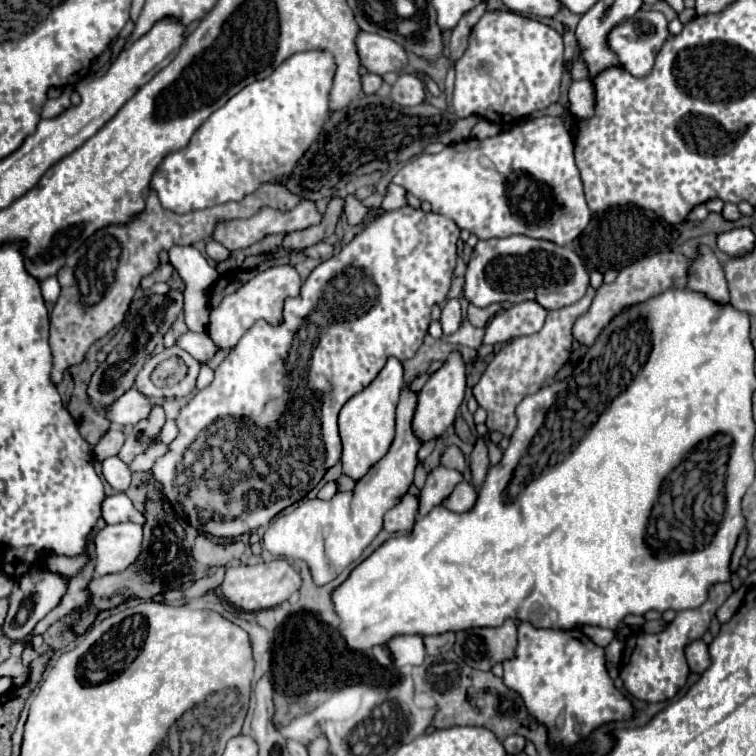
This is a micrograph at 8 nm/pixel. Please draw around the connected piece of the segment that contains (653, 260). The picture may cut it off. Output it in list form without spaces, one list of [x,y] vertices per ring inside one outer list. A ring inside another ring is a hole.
[[[658,252],[658,254],[652,254],[652,256],[646,256],[630,266],[626,266],[618,278],[610,284],[602,284],[598,290],[596,290],[596,296],[592,300],[592,306],[588,308],[586,314],[582,314],[574,328],[572,328],[572,336],[574,340],[578,340],[582,346],[592,346],[600,334],[600,330],[620,312],[624,310],[626,306],[632,306],[632,304],[638,304],[638,302],[644,302],[664,290],[668,290],[670,286],[676,286],[676,288],[684,288],[686,286],[686,274],[688,274],[688,266],[690,266],[690,260],[684,256],[684,254],[676,254],[676,252]]]

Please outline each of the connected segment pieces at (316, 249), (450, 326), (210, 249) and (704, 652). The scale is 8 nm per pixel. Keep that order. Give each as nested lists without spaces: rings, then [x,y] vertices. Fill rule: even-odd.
[[[320,242],[320,244],[312,246],[312,248],[308,248],[304,254],[306,254],[306,256],[312,256],[312,258],[330,258],[332,252],[334,252],[334,248],[332,248],[330,244]]]
[[[454,298],[454,300],[448,300],[446,306],[442,308],[442,316],[440,316],[440,324],[442,324],[442,332],[444,336],[450,336],[458,330],[460,326],[460,320],[462,320],[462,312],[460,312],[460,300]]]
[[[210,240],[210,242],[206,244],[206,254],[208,254],[214,262],[222,262],[222,260],[228,258],[228,250],[226,250],[222,244],[214,242],[214,240]]]
[[[694,640],[684,648],[690,672],[702,674],[710,666],[710,656],[708,656],[708,646],[702,640]]]

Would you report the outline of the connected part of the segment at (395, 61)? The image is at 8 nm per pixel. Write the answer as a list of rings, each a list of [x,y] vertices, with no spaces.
[[[358,32],[356,36],[356,50],[360,56],[360,64],[372,74],[386,74],[386,72],[400,72],[406,64],[406,52],[400,44],[380,34]]]

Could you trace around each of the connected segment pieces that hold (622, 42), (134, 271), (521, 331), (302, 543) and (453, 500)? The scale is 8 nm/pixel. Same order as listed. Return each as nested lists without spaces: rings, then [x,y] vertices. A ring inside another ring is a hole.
[[[638,10],[636,16],[628,18],[622,24],[616,24],[616,28],[612,28],[608,32],[608,48],[612,48],[612,52],[616,52],[620,66],[624,66],[632,76],[642,78],[654,66],[656,54],[668,36],[670,36],[668,20],[664,18],[664,14],[660,14],[656,10]]]
[[[262,184],[256,192],[244,196],[244,200],[240,202],[228,202],[190,214],[174,214],[162,208],[156,194],[150,192],[150,196],[146,198],[146,210],[132,222],[98,230],[72,256],[68,256],[64,268],[60,268],[58,272],[62,292],[50,314],[50,348],[54,358],[52,382],[58,386],[64,378],[64,372],[70,366],[80,364],[96,340],[104,338],[124,322],[140,280],[158,266],[158,254],[162,250],[170,250],[174,244],[188,246],[198,240],[210,238],[210,232],[220,220],[248,218],[262,206],[290,210],[298,202],[300,198],[288,192],[284,186]]]
[[[520,302],[504,312],[498,312],[486,326],[484,344],[508,342],[518,336],[534,334],[542,328],[546,310],[536,302]]]
[[[406,384],[396,408],[396,438],[388,454],[374,464],[368,474],[356,482],[352,492],[338,492],[332,500],[304,500],[292,512],[276,516],[264,532],[264,546],[276,558],[298,558],[310,568],[316,586],[332,582],[346,566],[360,558],[364,548],[382,530],[384,514],[394,508],[408,492],[414,480],[414,470],[420,464],[418,450],[422,442],[412,430],[412,418],[416,410],[418,394]]]
[[[462,480],[452,490],[452,494],[444,500],[444,506],[448,510],[454,510],[454,512],[466,512],[466,510],[470,510],[476,504],[476,498],[478,498],[478,492],[466,480]]]

